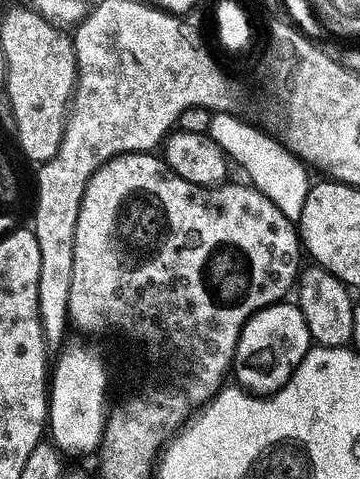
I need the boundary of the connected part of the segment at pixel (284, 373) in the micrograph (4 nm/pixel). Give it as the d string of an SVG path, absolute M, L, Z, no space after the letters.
M286 301L255 313L238 341L232 365L238 386L254 396L271 396L292 380L297 367L311 352L314 339L298 304Z

